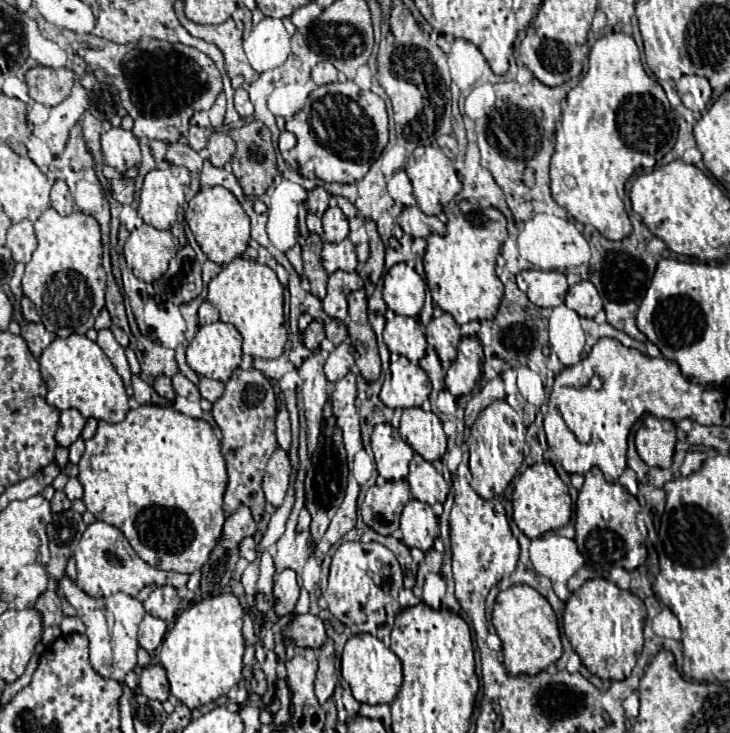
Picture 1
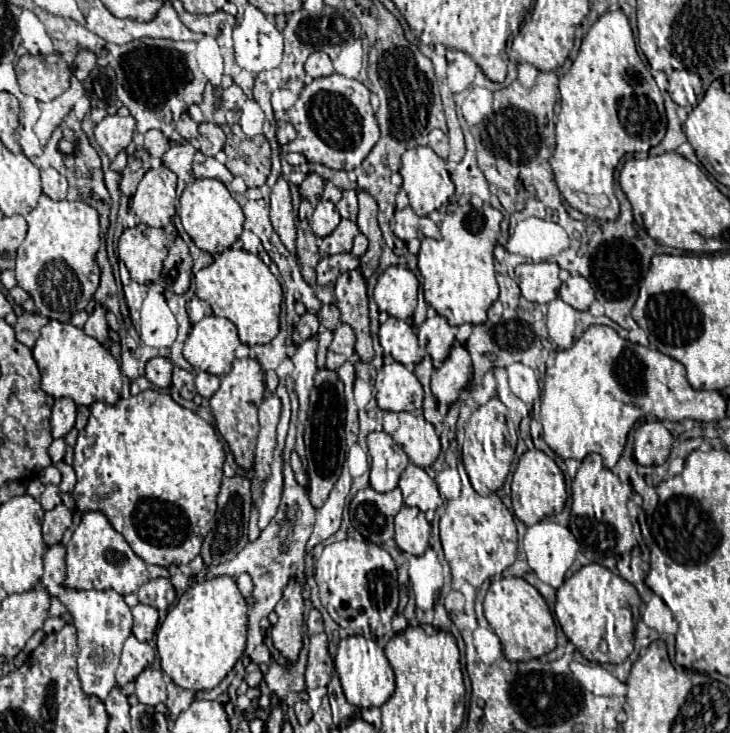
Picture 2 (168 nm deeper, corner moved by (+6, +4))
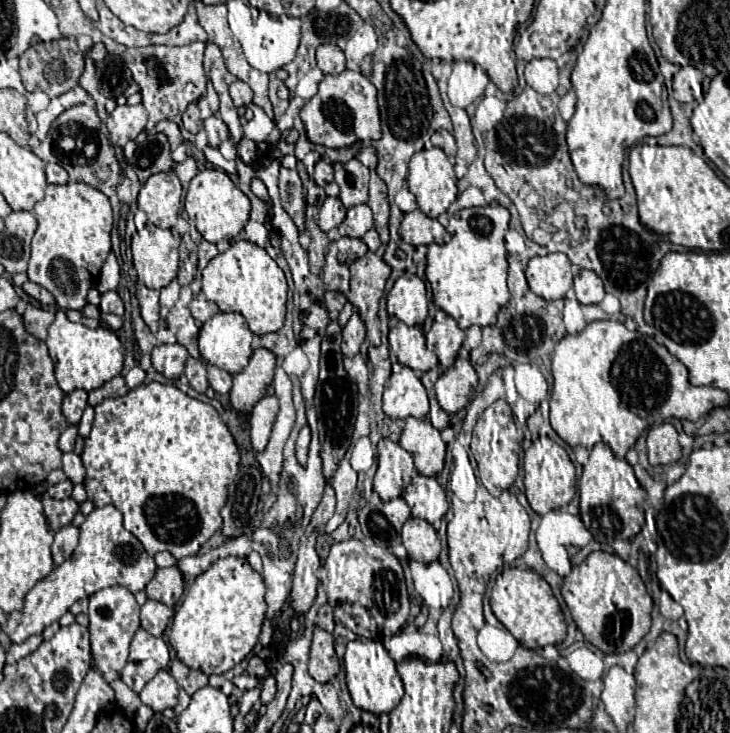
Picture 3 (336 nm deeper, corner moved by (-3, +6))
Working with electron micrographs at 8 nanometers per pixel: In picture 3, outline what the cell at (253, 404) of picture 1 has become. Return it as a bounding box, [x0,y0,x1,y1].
[231,348,275,414]

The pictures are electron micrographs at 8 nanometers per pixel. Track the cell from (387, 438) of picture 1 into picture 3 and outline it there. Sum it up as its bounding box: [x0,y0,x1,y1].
[373,438,415,502]

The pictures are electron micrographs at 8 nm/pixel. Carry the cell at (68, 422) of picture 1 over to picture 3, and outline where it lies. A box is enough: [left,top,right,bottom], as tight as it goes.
[63,390,87,424]

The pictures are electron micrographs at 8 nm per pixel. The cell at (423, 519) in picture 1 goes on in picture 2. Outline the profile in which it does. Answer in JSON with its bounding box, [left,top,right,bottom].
[396,506,430,554]

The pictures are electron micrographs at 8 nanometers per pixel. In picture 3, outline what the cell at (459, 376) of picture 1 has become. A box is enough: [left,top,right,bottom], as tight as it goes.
[435,358,477,414]

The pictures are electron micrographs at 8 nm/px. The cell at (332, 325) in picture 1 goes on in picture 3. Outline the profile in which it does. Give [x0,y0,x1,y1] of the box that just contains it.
[325,292,347,314]

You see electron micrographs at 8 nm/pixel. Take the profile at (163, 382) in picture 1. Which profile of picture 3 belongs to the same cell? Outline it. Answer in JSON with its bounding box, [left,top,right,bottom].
[153,344,189,380]

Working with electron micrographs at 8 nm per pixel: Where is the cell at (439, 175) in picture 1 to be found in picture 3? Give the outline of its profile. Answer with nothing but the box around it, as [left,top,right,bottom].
[407,148,457,218]

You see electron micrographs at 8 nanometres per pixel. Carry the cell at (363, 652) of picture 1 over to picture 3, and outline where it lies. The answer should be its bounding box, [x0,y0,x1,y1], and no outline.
[343,640,403,716]

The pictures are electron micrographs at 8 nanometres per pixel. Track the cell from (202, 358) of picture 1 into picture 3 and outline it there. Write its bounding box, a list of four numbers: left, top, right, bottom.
[201,312,251,374]

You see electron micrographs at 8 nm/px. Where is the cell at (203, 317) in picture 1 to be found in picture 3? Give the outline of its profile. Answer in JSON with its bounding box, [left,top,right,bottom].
[189,294,219,322]

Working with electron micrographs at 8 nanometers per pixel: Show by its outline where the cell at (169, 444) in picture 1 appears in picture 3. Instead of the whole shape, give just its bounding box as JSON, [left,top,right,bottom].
[83,382,239,560]

